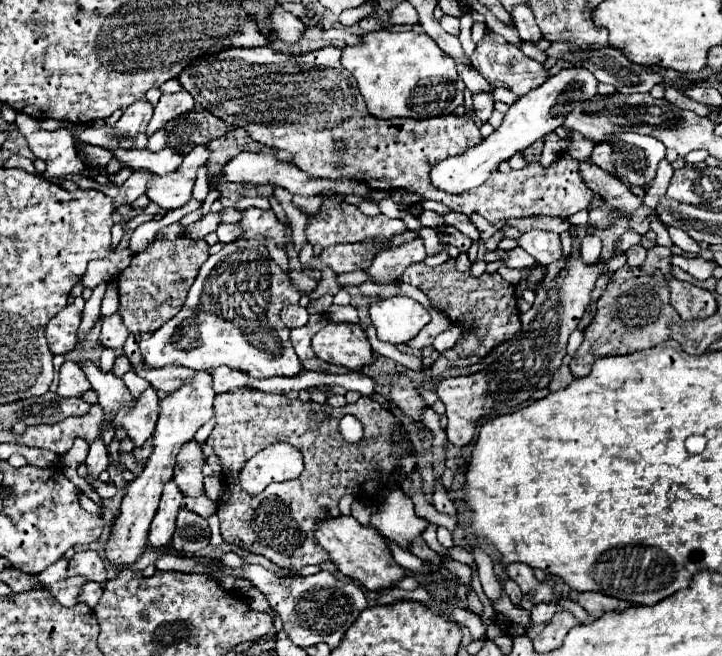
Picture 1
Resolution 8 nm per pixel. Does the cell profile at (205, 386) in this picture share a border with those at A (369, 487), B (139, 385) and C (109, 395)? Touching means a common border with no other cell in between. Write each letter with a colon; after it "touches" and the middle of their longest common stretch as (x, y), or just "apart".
A: touches (212, 407)
B: apart
C: touches (157, 418)

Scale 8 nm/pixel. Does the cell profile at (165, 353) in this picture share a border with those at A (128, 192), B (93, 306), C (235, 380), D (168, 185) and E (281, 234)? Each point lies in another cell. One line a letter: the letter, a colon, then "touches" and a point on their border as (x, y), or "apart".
A: apart
B: apart
C: touches (232, 368)
D: apart
E: touches (250, 242)

